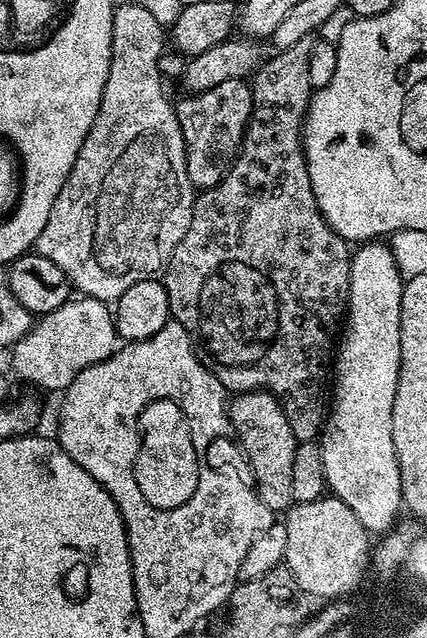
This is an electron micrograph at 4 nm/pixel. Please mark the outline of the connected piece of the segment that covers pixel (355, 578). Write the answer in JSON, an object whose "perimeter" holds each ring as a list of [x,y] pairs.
{"perimeter":[[[321,497],[305,503],[293,503],[288,508],[284,519],[284,559],[283,566],[294,573],[294,581],[313,600],[340,601],[345,597],[352,597],[360,587],[360,582],[370,571],[370,532],[354,517],[354,509],[335,497]]]}

